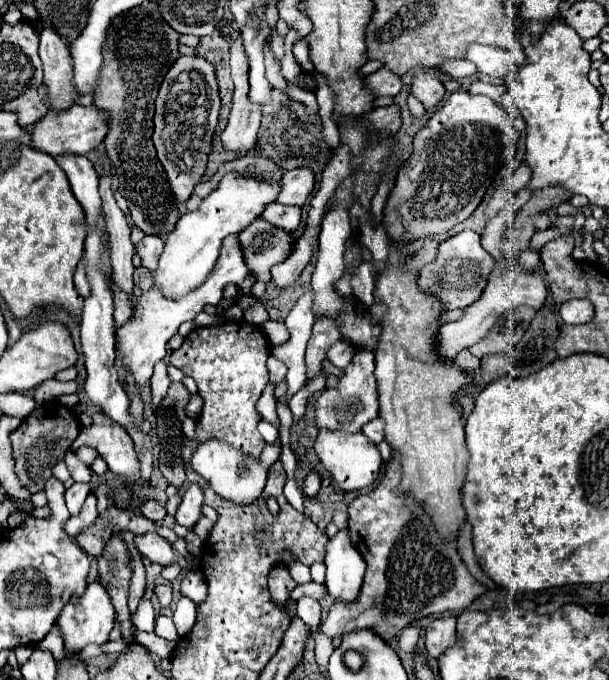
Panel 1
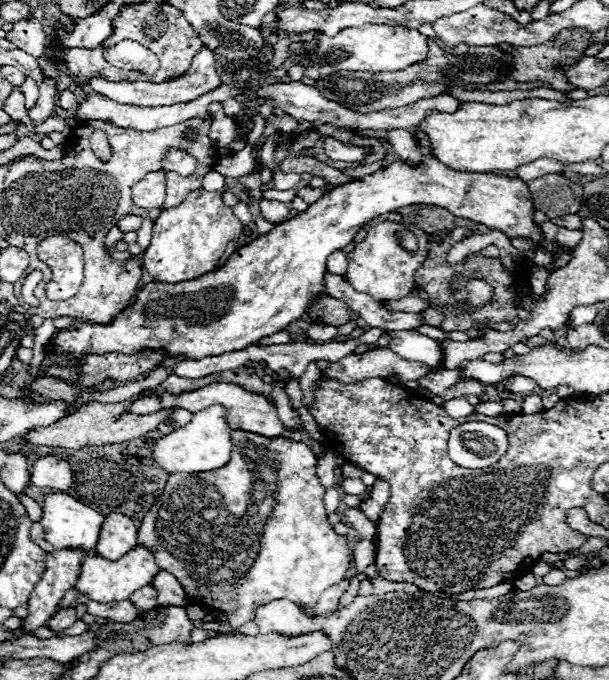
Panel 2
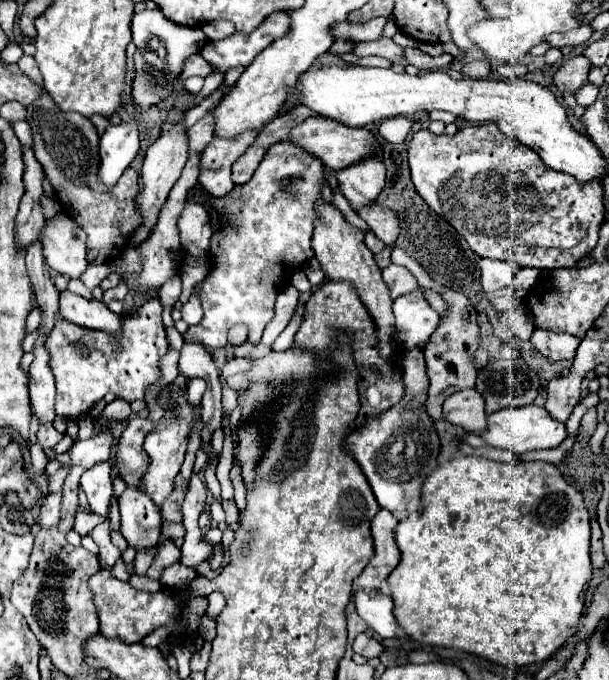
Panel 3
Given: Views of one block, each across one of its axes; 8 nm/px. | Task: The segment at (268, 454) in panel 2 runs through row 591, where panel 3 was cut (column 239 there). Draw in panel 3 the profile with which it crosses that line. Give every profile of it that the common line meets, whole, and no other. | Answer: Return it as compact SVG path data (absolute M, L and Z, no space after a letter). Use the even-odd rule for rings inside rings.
M278 142L268 148L258 170L246 184L234 186L234 190L222 198L210 196L206 190L192 192L196 202L202 202L210 212L214 238L210 244L212 270L200 282L198 298L202 302L204 318L198 326L190 326L184 334L186 342L200 344L204 348L224 348L228 344L228 330L236 324L248 326L248 342L258 344L262 330L274 318L274 302L278 292L288 284L296 268L312 258L312 232L316 224L316 200L324 186L324 166L320 160L304 150L298 150L292 142Z

